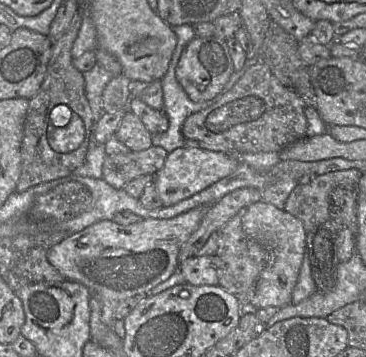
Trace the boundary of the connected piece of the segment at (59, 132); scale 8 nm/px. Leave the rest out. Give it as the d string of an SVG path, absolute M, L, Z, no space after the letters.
M73 112L68 124L58 127L49 121L47 141L50 147L59 153L76 150L84 141L85 127L79 115Z

